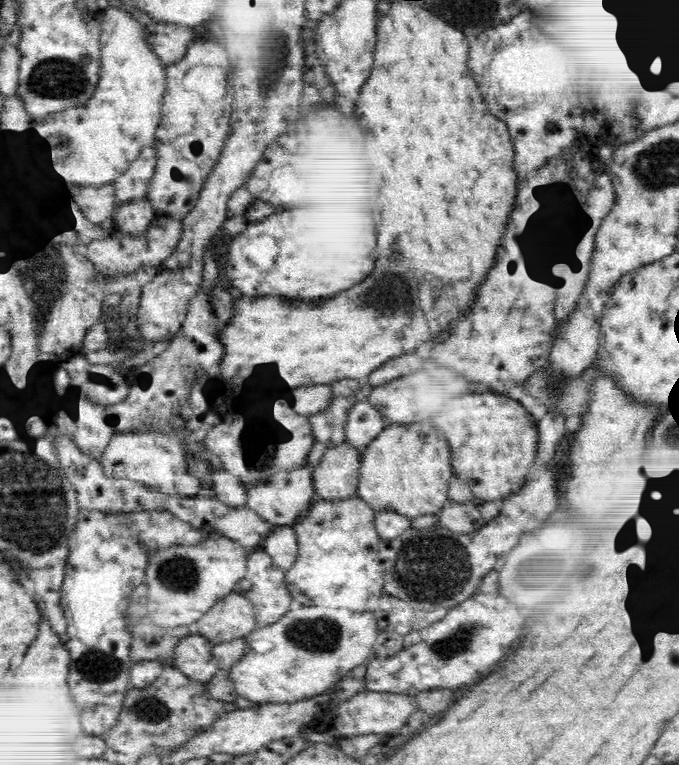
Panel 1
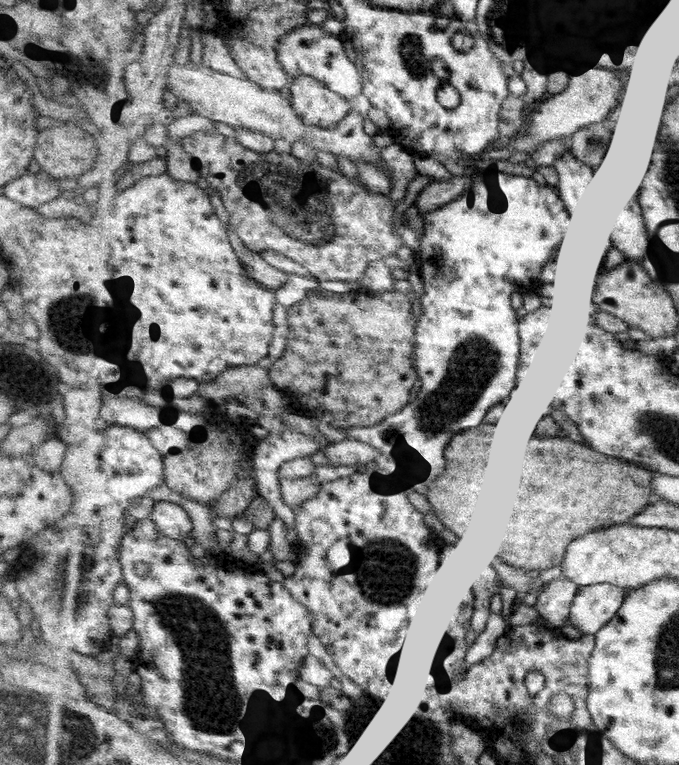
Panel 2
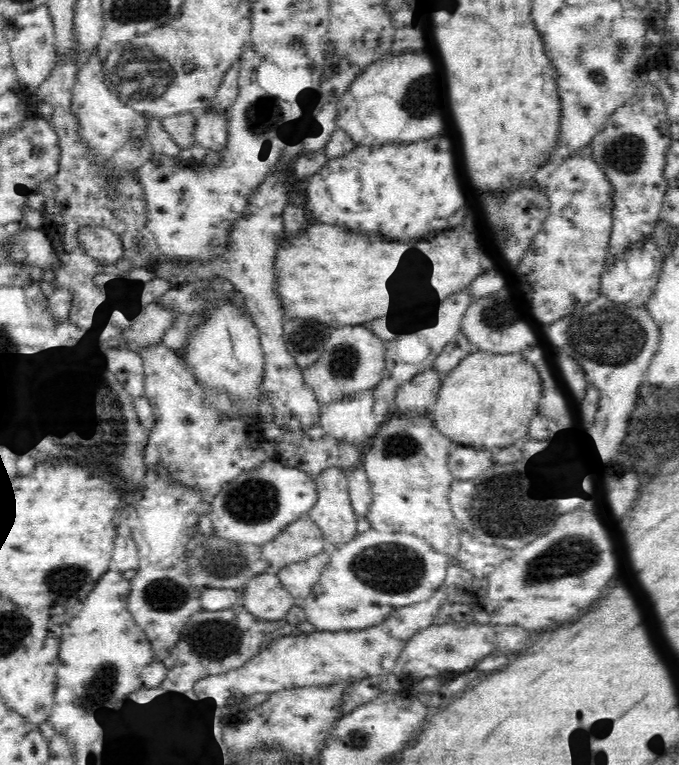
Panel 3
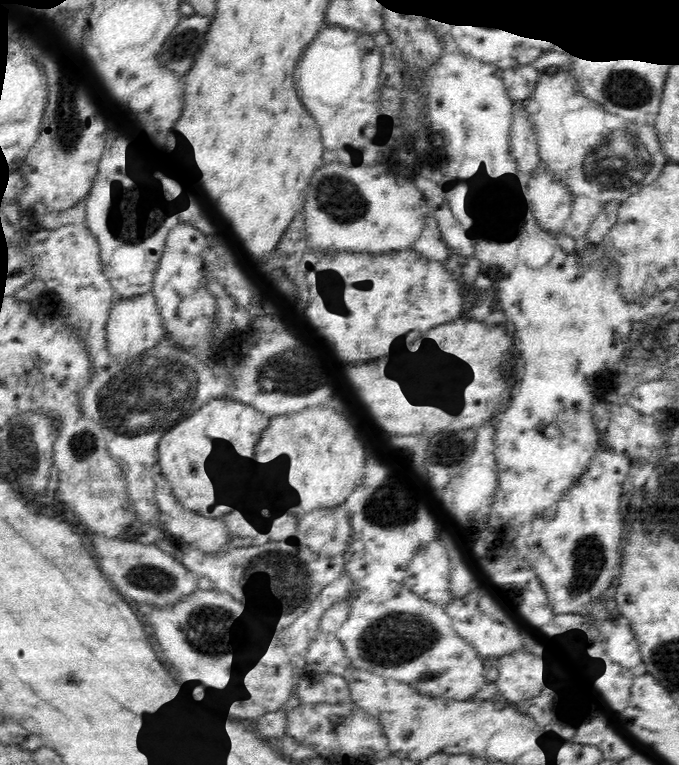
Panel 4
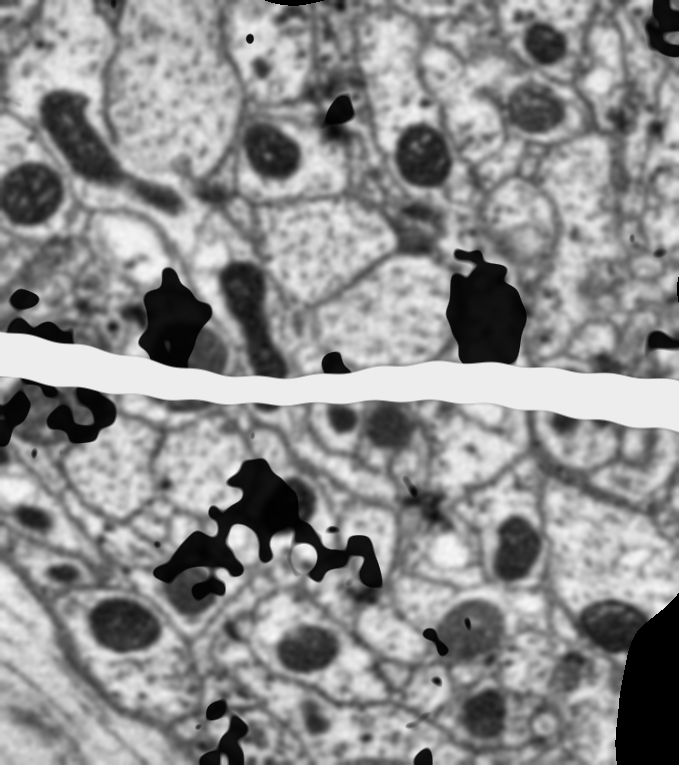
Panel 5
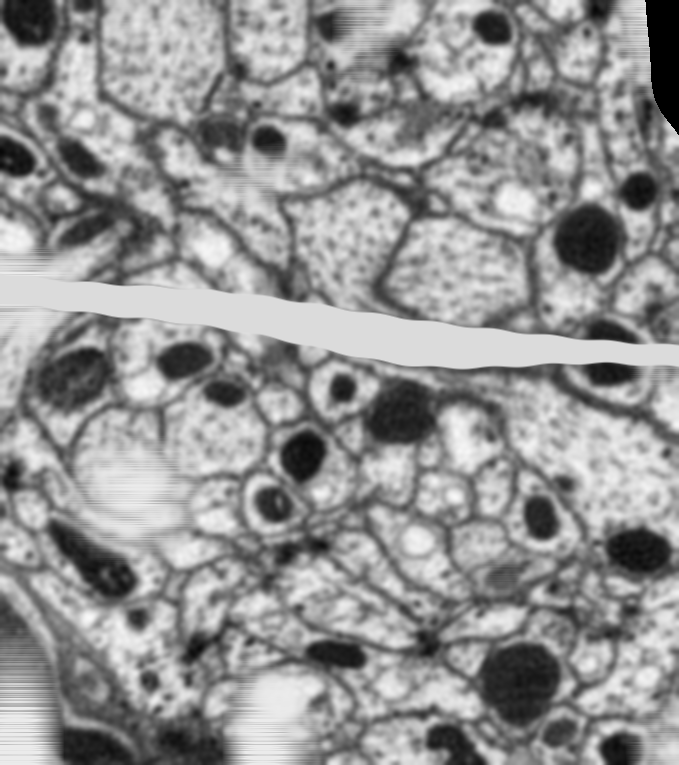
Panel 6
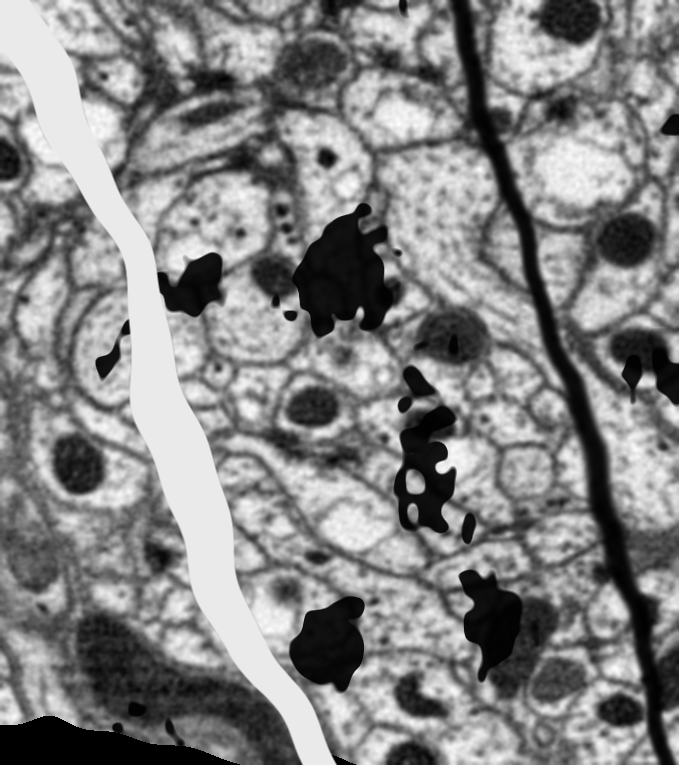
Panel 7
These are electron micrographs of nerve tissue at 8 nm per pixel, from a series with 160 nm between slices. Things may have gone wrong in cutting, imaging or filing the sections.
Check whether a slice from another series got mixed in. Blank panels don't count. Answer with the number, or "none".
2

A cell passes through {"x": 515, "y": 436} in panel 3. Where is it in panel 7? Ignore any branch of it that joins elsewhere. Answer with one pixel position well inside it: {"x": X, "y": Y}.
{"x": 255, "y": 315}

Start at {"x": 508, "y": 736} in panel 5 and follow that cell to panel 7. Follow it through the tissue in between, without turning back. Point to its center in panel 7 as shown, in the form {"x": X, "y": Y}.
{"x": 543, "y": 611}

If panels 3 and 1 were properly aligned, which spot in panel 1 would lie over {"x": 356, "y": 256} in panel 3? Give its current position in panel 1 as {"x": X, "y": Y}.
{"x": 267, "y": 328}

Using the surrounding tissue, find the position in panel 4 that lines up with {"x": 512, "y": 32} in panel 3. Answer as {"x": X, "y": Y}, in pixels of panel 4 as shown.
{"x": 204, "y": 121}

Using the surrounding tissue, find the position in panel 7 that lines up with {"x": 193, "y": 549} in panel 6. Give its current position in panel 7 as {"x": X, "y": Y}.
{"x": 221, "y": 437}

